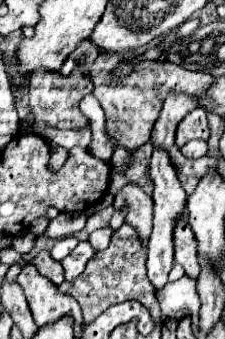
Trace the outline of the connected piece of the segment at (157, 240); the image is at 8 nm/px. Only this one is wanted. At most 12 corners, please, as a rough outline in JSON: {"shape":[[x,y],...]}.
{"shape":[[155,149],[147,277],[159,293],[173,267],[173,225],[187,215],[177,173]]}

